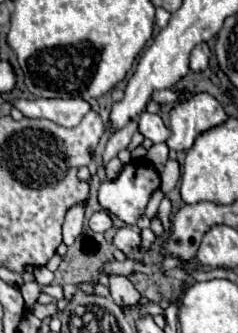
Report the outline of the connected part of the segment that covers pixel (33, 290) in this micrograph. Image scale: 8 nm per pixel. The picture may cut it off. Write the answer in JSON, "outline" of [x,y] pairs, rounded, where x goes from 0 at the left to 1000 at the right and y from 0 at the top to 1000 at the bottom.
{"outline":[[[134,844],[134,850],[101,850],[101,856],[84,862],[84,874],[92,874],[92,886],[101,886],[109,922],[126,928],[126,922],[151,910],[160,886],[168,886],[168,862],[160,862],[160,850],[151,850],[151,844]]]}

